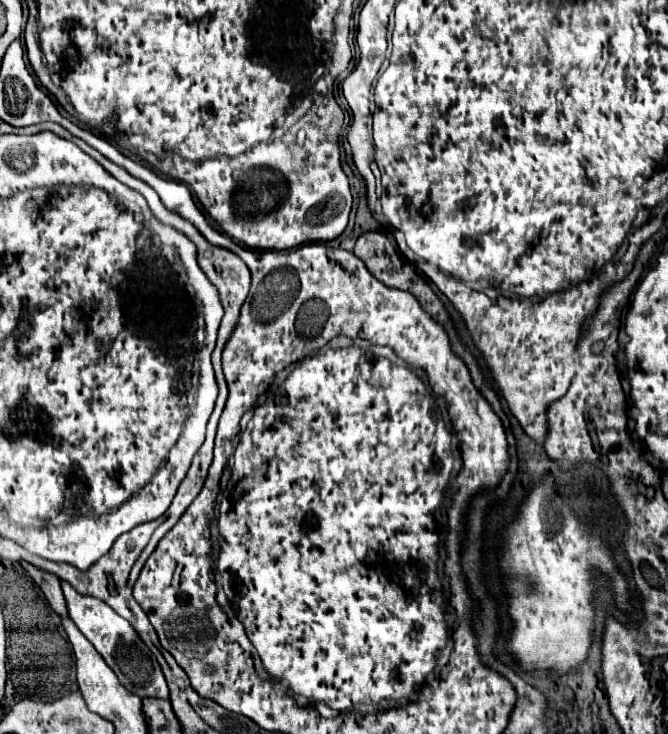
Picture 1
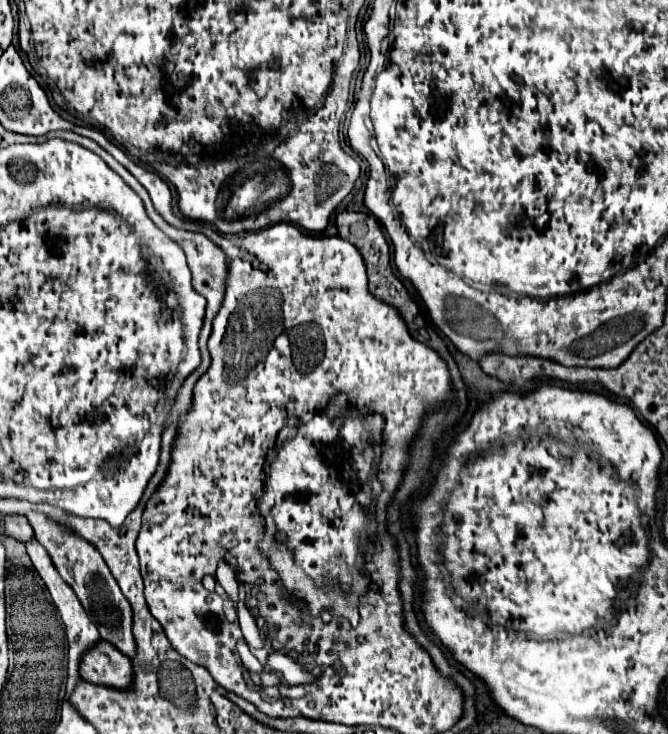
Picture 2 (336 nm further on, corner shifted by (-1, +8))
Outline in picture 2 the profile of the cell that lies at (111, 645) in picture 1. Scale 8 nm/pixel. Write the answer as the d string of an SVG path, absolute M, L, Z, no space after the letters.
M31 513L31 517L27 517L27 519L35 531L37 541L47 549L59 575L75 591L85 613L99 629L101 637L105 641L109 641L111 645L115 645L123 655L133 659L137 655L137 645L135 645L135 637L133 637L133 611L131 611L131 605L125 599L125 595L119 591L117 581L113 579L109 567L105 565L105 561L97 553L97 549L93 549L93 545L89 545L87 541L73 537L71 533L67 533L67 529L63 529L61 525L55 525L53 521L45 519L43 515Z

